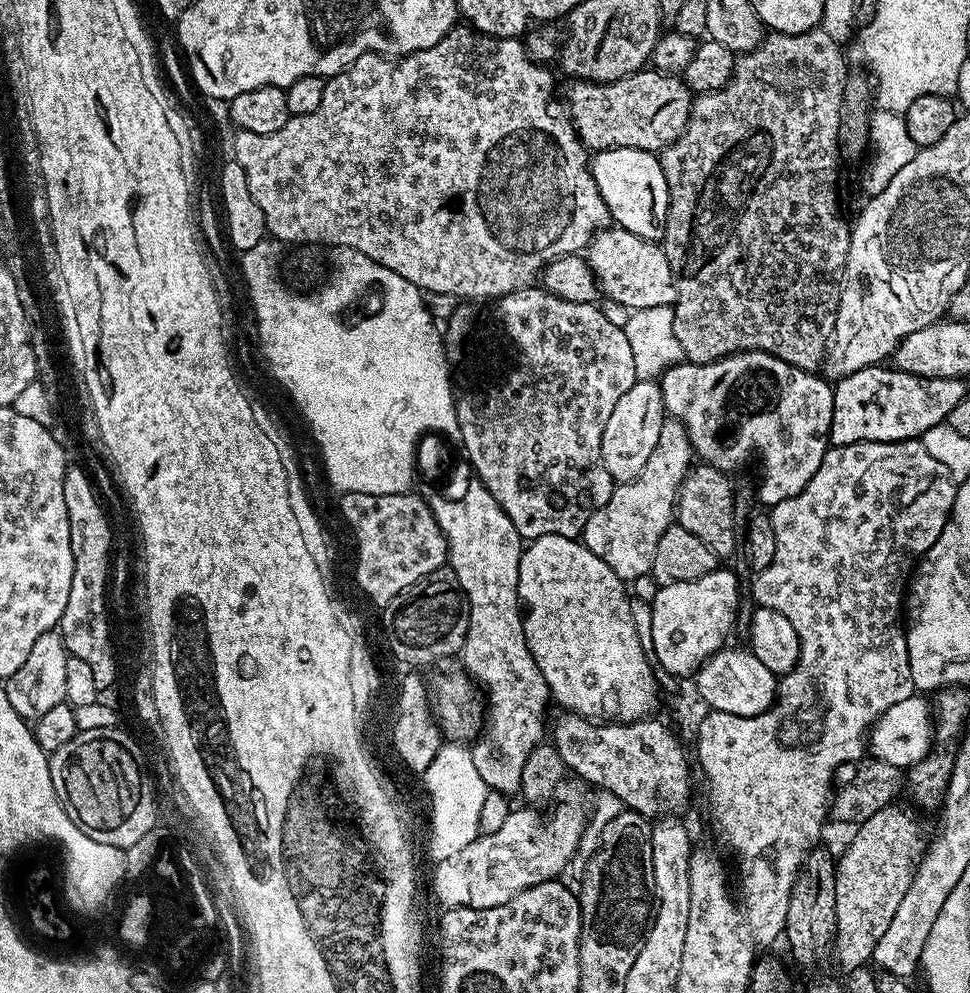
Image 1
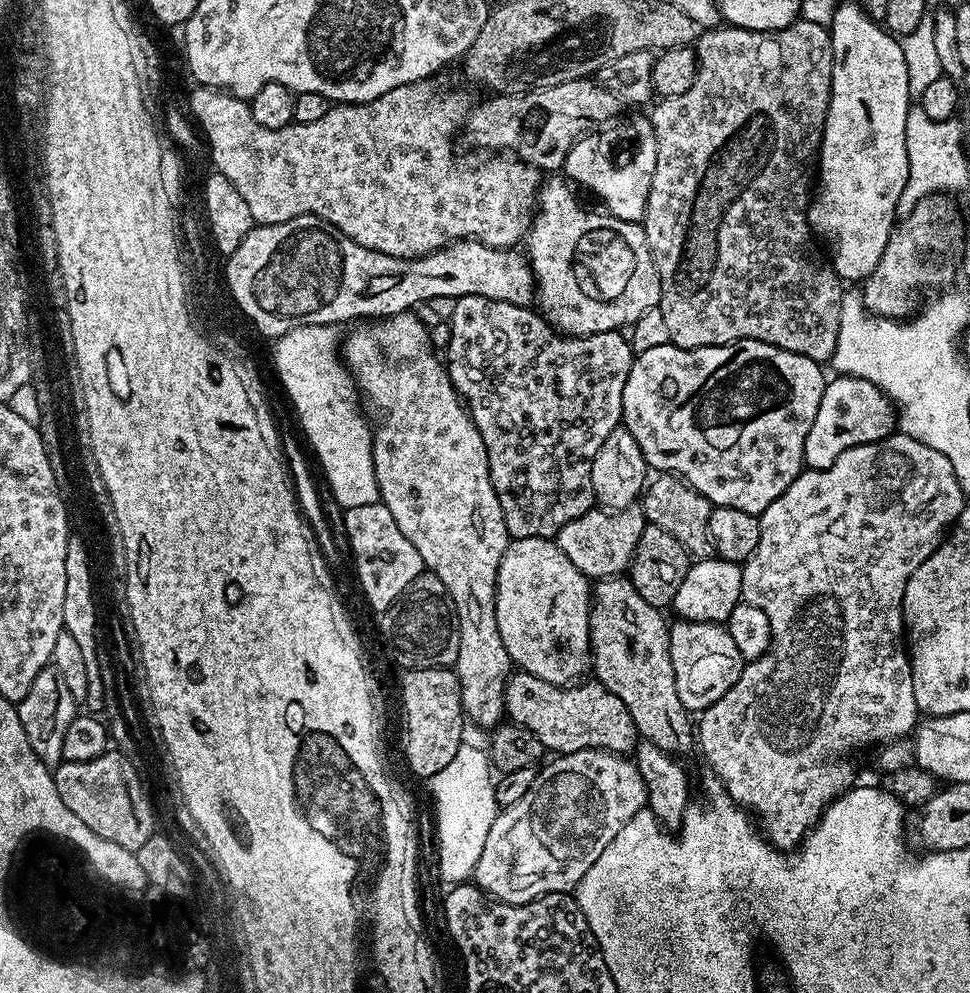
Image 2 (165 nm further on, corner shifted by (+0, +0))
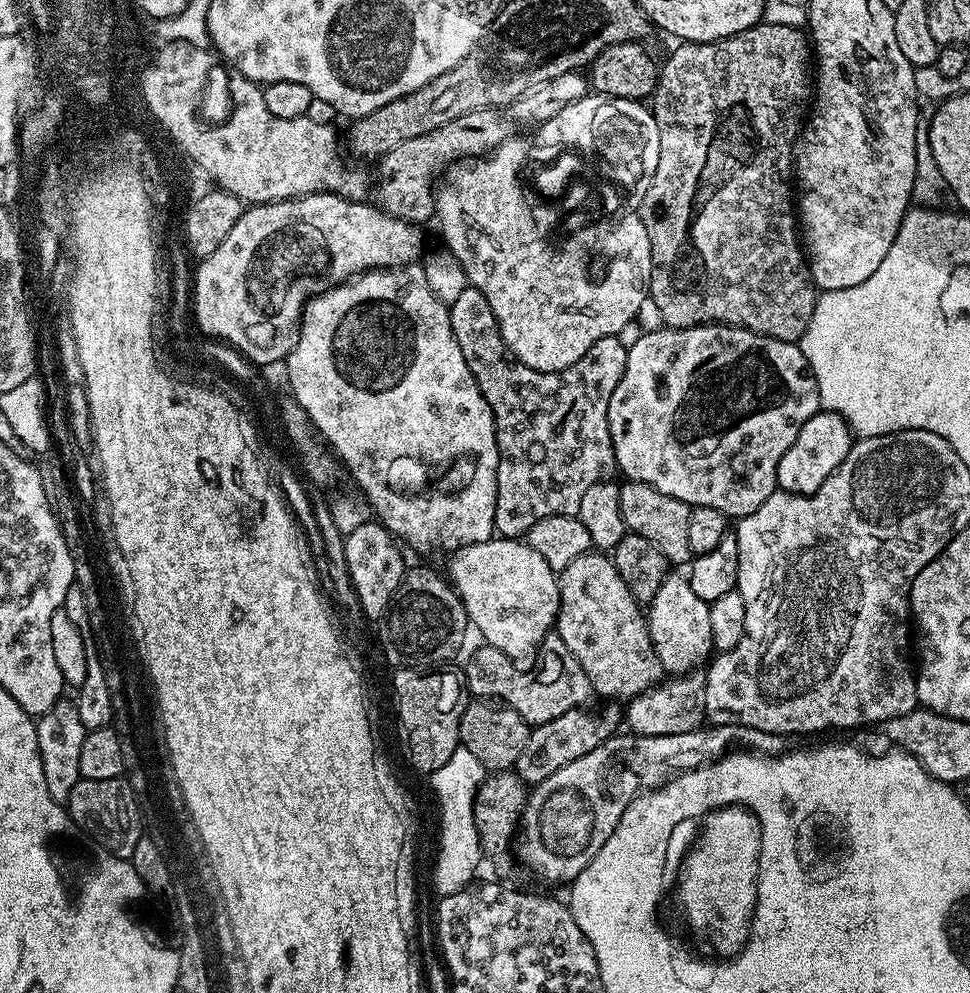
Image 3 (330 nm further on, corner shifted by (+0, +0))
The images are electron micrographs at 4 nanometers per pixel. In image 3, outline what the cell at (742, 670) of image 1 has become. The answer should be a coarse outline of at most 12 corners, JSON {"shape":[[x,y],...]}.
{"shape":[[669,574],[646,619],[665,673],[713,655],[708,605]]}

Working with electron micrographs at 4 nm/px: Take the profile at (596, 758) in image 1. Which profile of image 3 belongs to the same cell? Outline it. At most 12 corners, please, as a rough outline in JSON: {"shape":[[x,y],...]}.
{"shape":[[554,630],[533,672],[491,646],[462,671],[530,726],[593,699],[578,658]]}

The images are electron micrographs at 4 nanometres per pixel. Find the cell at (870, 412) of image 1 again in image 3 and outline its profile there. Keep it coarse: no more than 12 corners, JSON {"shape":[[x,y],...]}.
{"shape":[[815,412],[778,462],[777,489],[813,496],[850,454],[852,429]]}

